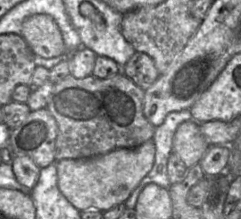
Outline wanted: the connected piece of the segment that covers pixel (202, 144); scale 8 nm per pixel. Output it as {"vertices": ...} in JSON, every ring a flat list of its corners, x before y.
{"vertices":[[191,119,178,126,173,137,172,152,179,156,187,168,198,165,209,147,200,123]]}

